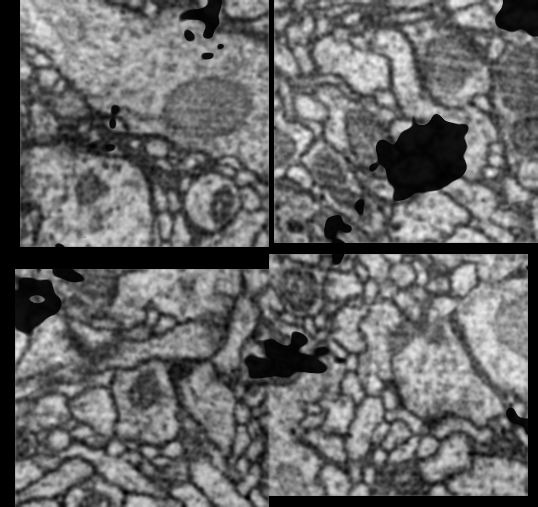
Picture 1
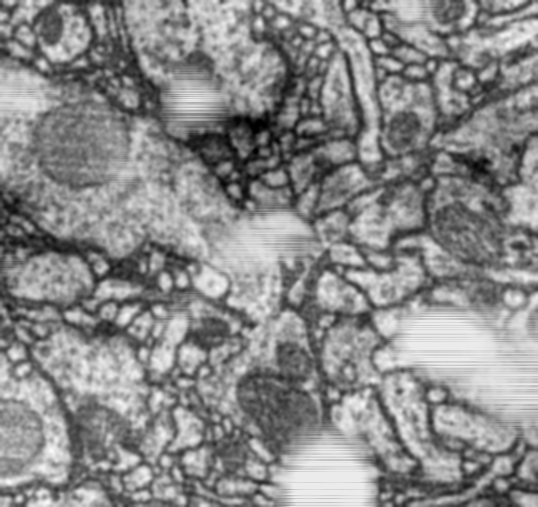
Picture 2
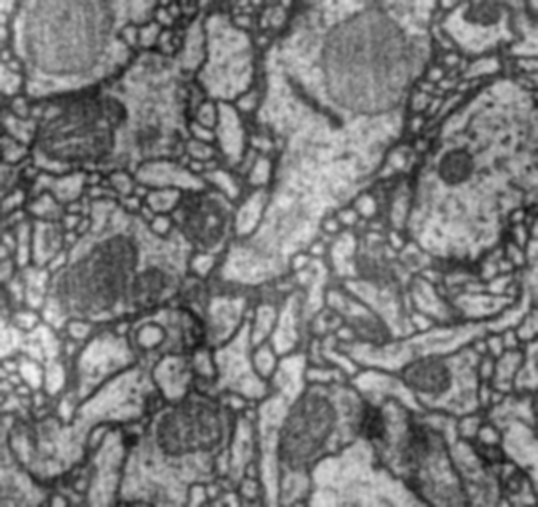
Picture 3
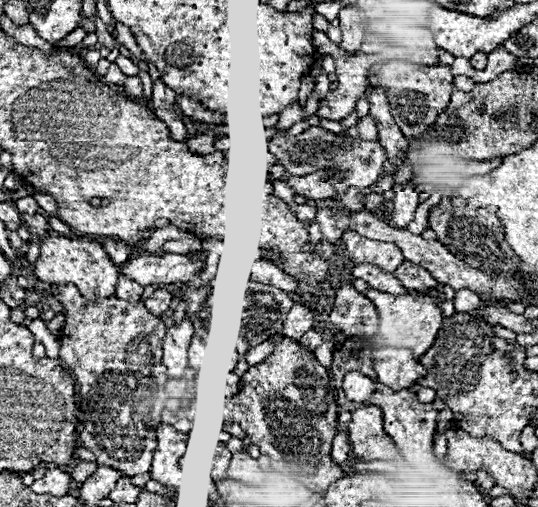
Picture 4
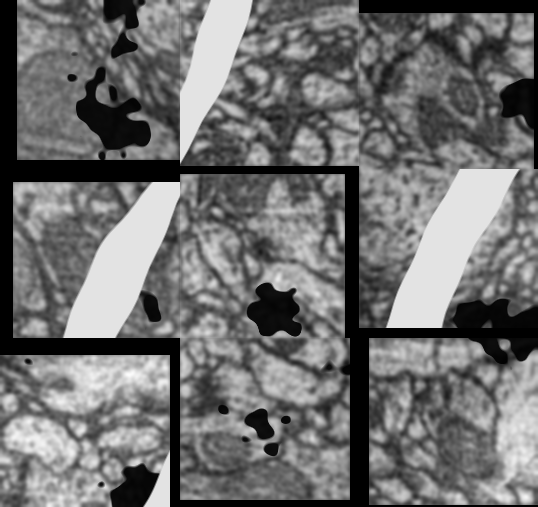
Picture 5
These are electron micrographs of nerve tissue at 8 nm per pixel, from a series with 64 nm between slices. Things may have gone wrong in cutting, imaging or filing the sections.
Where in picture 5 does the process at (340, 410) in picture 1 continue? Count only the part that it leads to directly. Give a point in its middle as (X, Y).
(370, 52)

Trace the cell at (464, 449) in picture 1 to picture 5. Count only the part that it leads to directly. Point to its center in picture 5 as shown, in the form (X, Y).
(123, 440)

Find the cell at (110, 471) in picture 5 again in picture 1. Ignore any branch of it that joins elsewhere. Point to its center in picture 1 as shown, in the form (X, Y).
(398, 432)

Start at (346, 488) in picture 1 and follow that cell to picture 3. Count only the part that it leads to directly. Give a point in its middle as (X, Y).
(248, 213)

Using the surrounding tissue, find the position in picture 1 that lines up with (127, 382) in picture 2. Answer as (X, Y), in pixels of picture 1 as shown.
(409, 379)

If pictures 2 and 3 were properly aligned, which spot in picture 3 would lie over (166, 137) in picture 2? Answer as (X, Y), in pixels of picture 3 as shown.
(384, 146)

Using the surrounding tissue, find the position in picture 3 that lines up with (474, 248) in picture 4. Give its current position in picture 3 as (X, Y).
(304, 422)

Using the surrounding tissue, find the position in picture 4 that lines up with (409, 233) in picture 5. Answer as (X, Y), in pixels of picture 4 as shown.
(269, 85)

